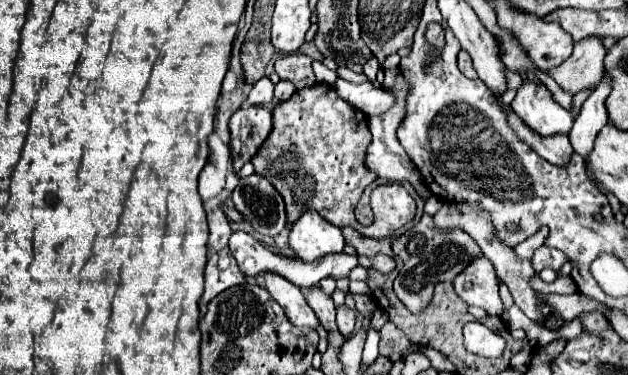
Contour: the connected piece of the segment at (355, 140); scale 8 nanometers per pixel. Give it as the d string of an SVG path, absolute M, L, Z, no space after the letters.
M317 83L295 91L289 101L273 109L273 131L251 163L255 165L255 173L269 179L283 197L289 229L291 223L309 209L315 209L337 227L351 225L357 229L359 223L353 213L355 203L363 195L363 189L375 181L375 175L365 167L369 143L367 115L343 101L335 87Z

